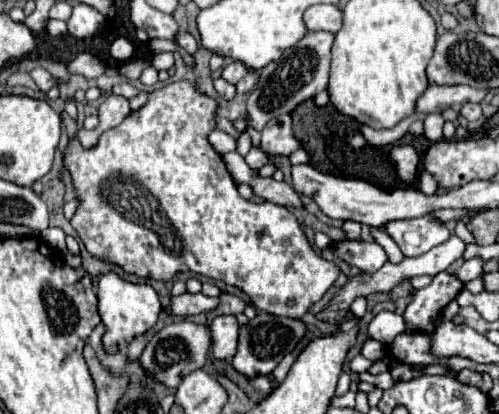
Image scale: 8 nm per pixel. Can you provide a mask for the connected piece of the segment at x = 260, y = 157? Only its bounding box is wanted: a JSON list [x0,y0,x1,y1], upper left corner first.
[245,146,269,170]

